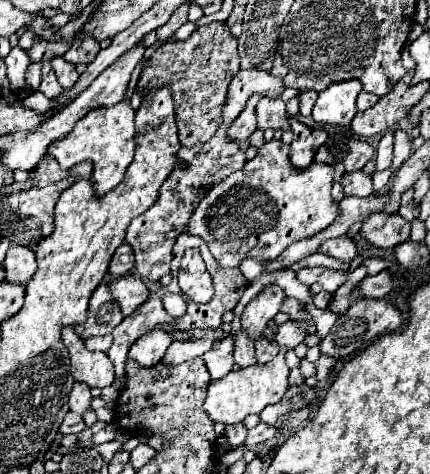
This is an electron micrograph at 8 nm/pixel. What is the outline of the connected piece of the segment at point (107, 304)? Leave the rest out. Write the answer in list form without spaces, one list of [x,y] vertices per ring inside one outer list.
[[[99,284],[99,288],[95,290],[95,294],[89,300],[89,318],[85,324],[81,326],[73,326],[75,332],[79,334],[79,338],[87,340],[91,336],[105,336],[111,334],[113,328],[123,320],[121,308],[115,302],[115,298],[111,298],[111,290],[109,284]]]

